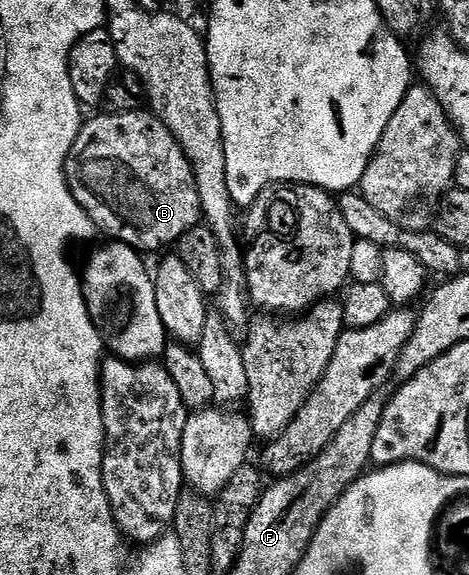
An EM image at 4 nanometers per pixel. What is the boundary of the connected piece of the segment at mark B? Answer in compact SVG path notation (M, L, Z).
M152 111L109 112L104 115L82 123L81 133L69 151L65 181L75 202L83 206L98 233L106 232L110 241L136 248L142 254L157 252L168 244L169 247L176 245L180 236L198 227L203 220L193 167L171 130L167 130L165 123Z

